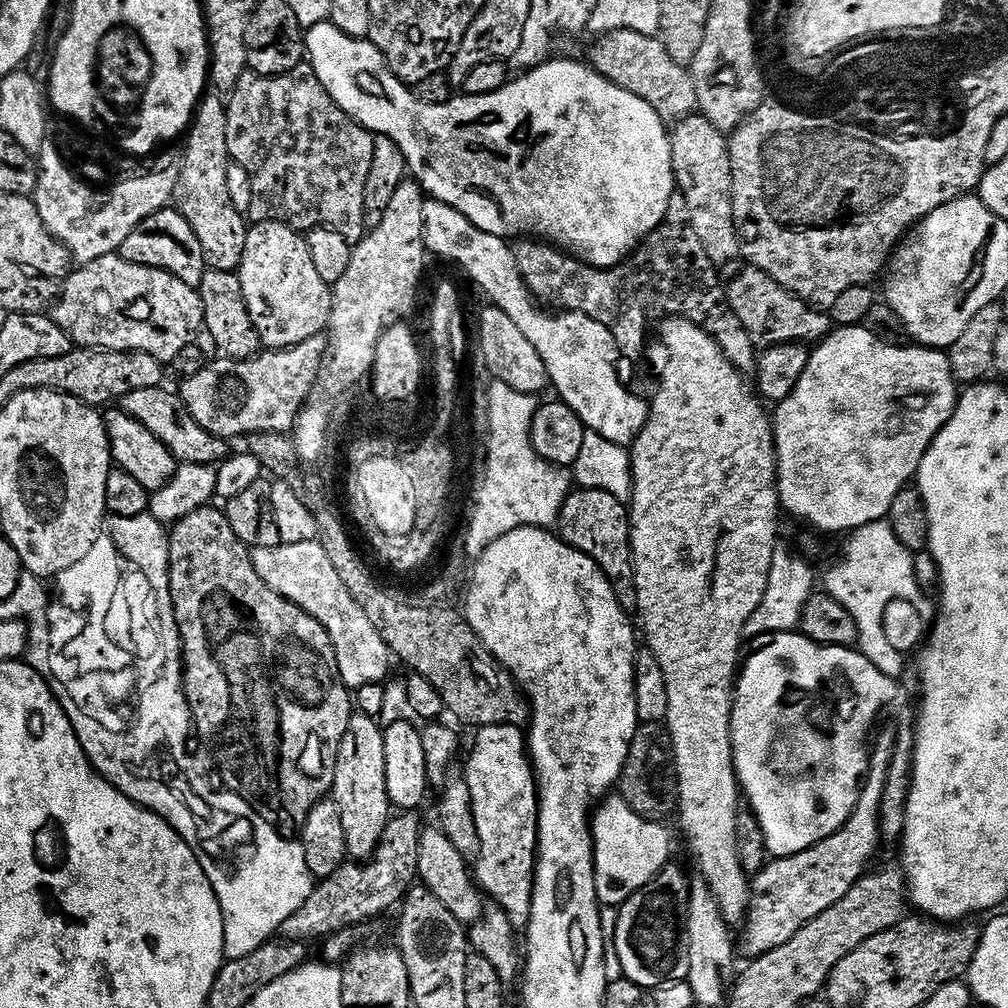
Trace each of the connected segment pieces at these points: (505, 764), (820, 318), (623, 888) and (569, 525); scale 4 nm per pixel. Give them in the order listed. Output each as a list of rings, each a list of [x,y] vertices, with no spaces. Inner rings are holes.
[[[495,724],[481,728],[475,734],[476,741],[472,744],[472,753],[468,756],[468,772],[466,771],[472,813],[480,839],[480,851],[474,860],[474,879],[489,897],[492,895],[496,899],[493,900],[495,907],[508,915],[512,927],[524,930],[528,926],[532,891],[536,885],[536,844],[540,813],[536,795],[536,773],[528,751],[526,732],[524,728],[515,728],[512,724]]]
[[[744,266],[744,269],[726,284],[728,301],[742,321],[744,330],[753,340],[757,349],[773,348],[775,344],[793,342],[819,342],[833,331],[834,321],[827,311],[808,304],[802,297],[794,295],[786,286],[761,270]]]
[[[612,794],[595,809],[592,821],[592,847],[596,849],[596,897],[601,905],[625,904],[642,886],[646,886],[663,868],[668,867],[672,856],[672,840],[663,823],[642,818],[619,796]]]
[[[577,487],[565,498],[558,523],[558,535],[582,554],[590,557],[604,572],[604,577],[612,583],[614,594],[624,611],[632,614],[638,606],[638,590],[636,589],[636,568],[632,564],[632,526],[628,522],[628,508],[625,501],[602,489]]]

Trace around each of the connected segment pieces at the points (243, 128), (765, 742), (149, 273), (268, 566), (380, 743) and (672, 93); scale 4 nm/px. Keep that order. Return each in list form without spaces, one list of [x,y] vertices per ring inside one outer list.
[[[305,62],[299,64],[294,70],[290,70],[281,76],[260,76],[257,72],[247,70],[238,78],[237,86],[227,97],[228,117],[226,118],[226,146],[228,155],[233,165],[241,164],[244,172],[248,175],[248,180],[252,183],[252,201],[246,207],[246,216],[252,224],[261,224],[262,222],[282,222],[297,230],[311,230],[314,228],[329,228],[330,231],[336,231],[351,246],[362,243],[366,235],[364,227],[364,207],[366,206],[366,178],[370,174],[370,165],[374,163],[374,142],[376,136],[363,128],[322,86],[318,78],[315,67],[311,63]]]
[[[796,630],[773,632],[771,635],[759,636],[751,641],[750,646],[752,646],[752,653],[749,656],[747,653],[743,657],[732,702],[732,753],[734,754],[736,779],[740,781],[740,787],[746,797],[747,805],[755,813],[762,826],[769,853],[776,858],[793,856],[802,850],[810,850],[810,846],[830,838],[850,818],[850,814],[860,797],[860,789],[868,774],[870,737],[877,727],[876,719],[879,718],[880,711],[891,702],[892,695],[896,692],[895,686],[892,685],[895,683],[893,677],[879,672],[855,647],[843,648],[842,646],[819,644]]]
[[[119,254],[98,258],[96,261],[77,267],[75,271],[69,275],[68,281],[64,284],[64,289],[60,291],[58,299],[51,305],[50,315],[52,321],[71,338],[73,345],[81,348],[103,348],[105,352],[145,352],[154,358],[158,358],[161,364],[165,366],[171,365],[172,359],[174,359],[187,344],[195,341],[200,328],[204,326],[202,298],[197,289],[186,286],[186,282],[174,278],[169,272],[126,262]]]
[[[311,540],[301,544],[279,544],[277,548],[253,548],[251,553],[254,570],[258,570],[258,576],[262,578],[262,582],[266,582],[270,590],[282,594],[282,598],[306,610],[306,614],[313,616],[326,630],[326,634],[330,634],[330,642],[338,658],[338,674],[348,689],[357,690],[360,687],[370,686],[371,683],[383,685],[389,679],[388,671],[391,670],[392,664],[394,665],[394,657],[389,652],[382,634],[374,630],[374,622],[366,618],[366,610],[362,610],[362,606],[354,602],[350,590],[346,590],[346,582],[338,578],[338,570],[334,570],[334,562],[325,545],[323,548],[320,542]]]
[[[353,714],[350,718],[350,726],[346,726],[346,734],[338,750],[330,796],[338,806],[338,814],[342,814],[348,856],[356,862],[367,860],[374,854],[394,812],[386,790],[384,728],[373,717]]]
[[[614,30],[597,35],[595,39],[586,57],[590,67],[622,90],[650,102],[661,120],[679,122],[697,111],[696,83],[691,71],[685,65],[674,62],[674,58],[670,58],[670,50],[666,50],[656,36],[632,30]]]

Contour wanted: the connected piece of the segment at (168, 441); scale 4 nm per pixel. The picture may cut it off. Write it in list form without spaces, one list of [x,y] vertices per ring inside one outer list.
[[[161,386],[159,388],[151,387],[148,390],[131,391],[130,394],[121,397],[121,411],[130,414],[136,421],[142,422],[152,434],[166,445],[179,463],[215,465],[219,461],[219,458],[225,455],[225,441],[221,437],[214,436],[208,431],[203,430],[202,426],[198,425],[198,422],[196,422],[190,414],[187,406],[185,406],[184,400],[179,396],[179,393],[175,391],[170,392],[166,389],[167,388]]]

